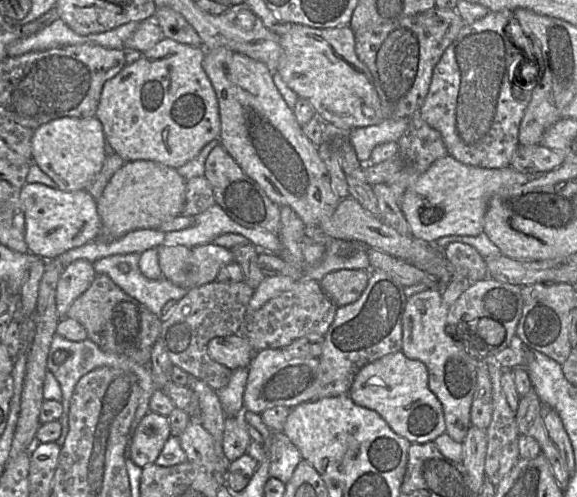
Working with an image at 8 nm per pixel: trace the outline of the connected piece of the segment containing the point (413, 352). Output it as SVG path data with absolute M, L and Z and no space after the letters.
M435 288L407 298L402 314L401 352L409 359L418 360L428 372L428 387L442 405L446 433L462 443L471 425L470 409L476 384L477 362L446 332L448 307L442 302L441 293Z

